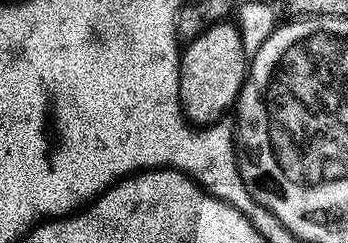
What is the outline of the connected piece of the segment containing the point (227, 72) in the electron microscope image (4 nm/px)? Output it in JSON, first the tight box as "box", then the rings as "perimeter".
{"box":[177,21,249,127],"perimeter":[[[230,21],[219,22],[216,26],[209,27],[197,40],[186,43],[177,58],[177,97],[183,105],[183,117],[196,127],[210,126],[211,123],[220,121],[227,109],[234,107],[239,100],[239,93],[243,81],[247,78],[249,69],[249,55],[242,47],[239,27]]]}

